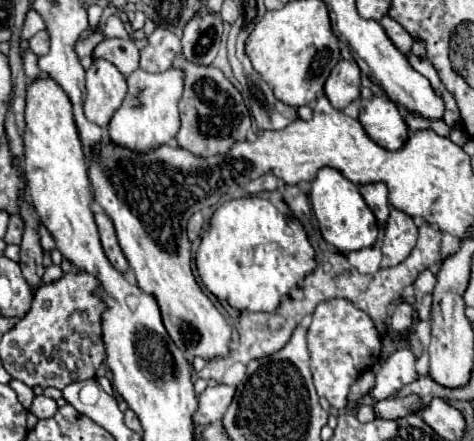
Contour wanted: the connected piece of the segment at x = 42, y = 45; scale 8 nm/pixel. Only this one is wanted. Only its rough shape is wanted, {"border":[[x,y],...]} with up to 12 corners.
{"border":[[46,30],[30,38],[30,50],[44,56],[50,50]]}

